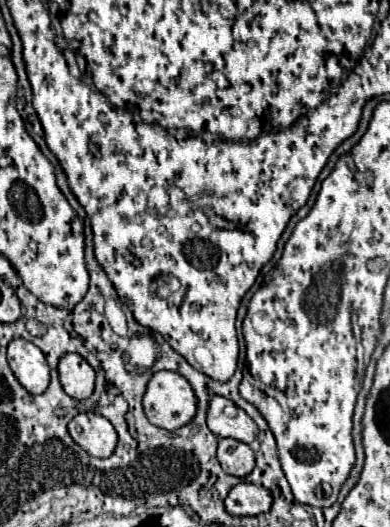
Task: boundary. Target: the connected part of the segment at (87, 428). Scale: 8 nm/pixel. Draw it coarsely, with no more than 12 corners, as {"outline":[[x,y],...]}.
{"outline":[[97,412],[69,422],[71,438],[91,456],[105,458],[117,432]]}

